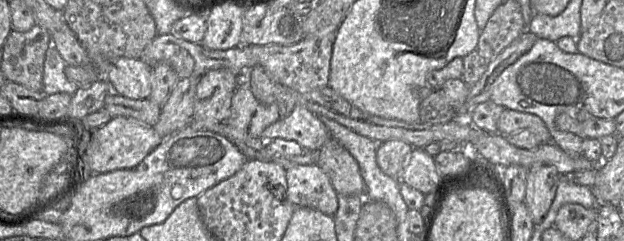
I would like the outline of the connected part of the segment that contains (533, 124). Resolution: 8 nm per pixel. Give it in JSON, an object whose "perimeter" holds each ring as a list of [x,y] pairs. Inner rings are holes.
{"perimeter":[[[505,108],[498,120],[497,128],[497,133],[502,136],[510,136],[519,130],[529,129],[541,138],[541,143],[551,142],[551,135],[546,124],[534,114]]]}

